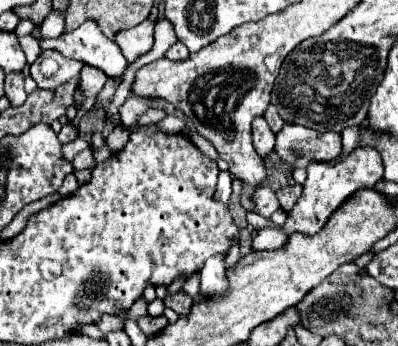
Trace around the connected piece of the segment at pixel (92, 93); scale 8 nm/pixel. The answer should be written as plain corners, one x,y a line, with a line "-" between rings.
87,64
83,66
83,70
81,70
81,74
79,74
79,88
81,88
83,94
85,94
85,102
83,102
81,108
78,108
77,114
73,122
71,122
77,130
79,130
81,117
93,108
95,98
97,98
99,90
105,86
105,82
107,82
105,72
101,72
101,70
95,68
95,66
87,66

